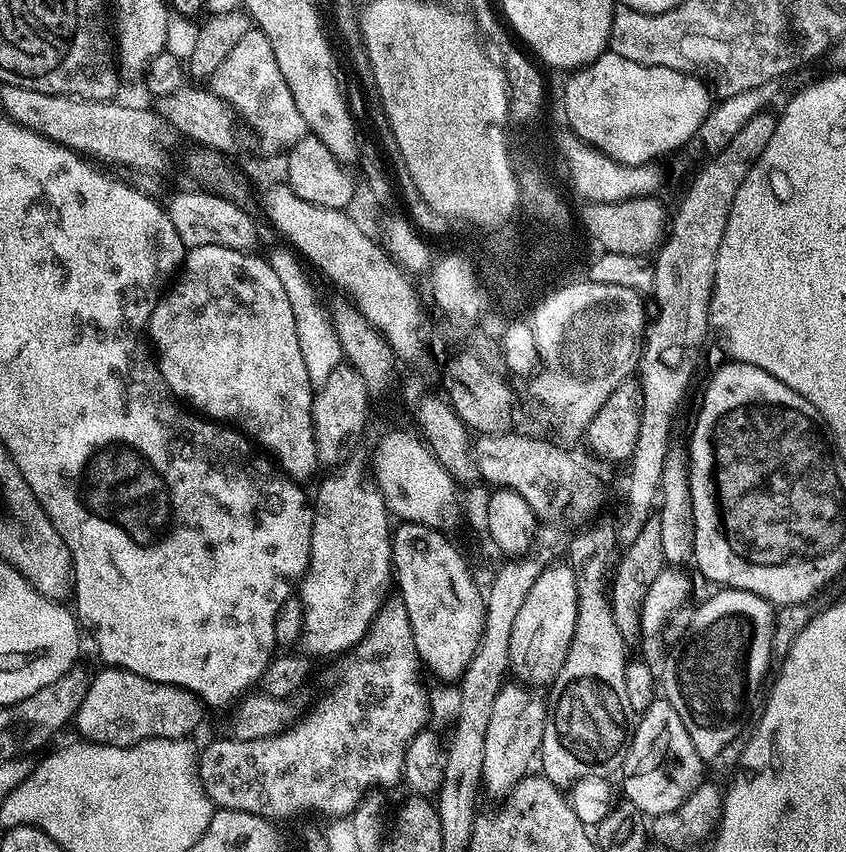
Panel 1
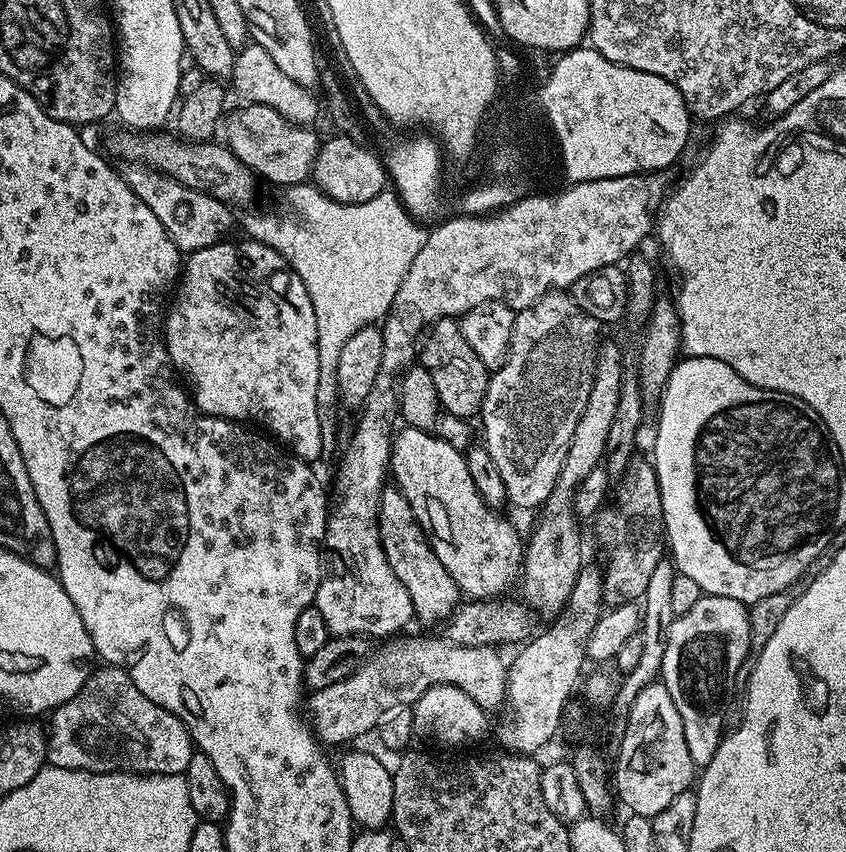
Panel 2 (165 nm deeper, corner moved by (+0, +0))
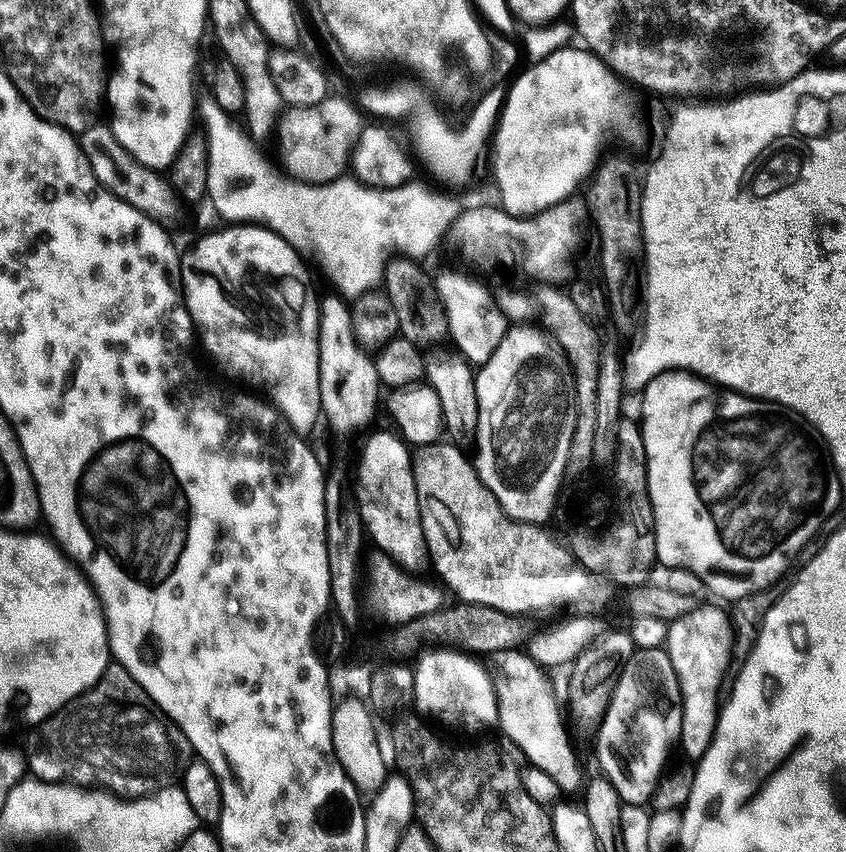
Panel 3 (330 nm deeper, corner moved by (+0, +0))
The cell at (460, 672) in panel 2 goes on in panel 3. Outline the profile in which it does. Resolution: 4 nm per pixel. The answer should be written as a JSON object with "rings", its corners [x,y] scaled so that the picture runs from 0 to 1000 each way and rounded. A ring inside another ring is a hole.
{"rings":[[[604,761],[587,765],[580,775],[579,792],[591,839],[590,858],[613,876],[615,884],[628,900],[645,904],[645,908],[650,908],[650,913],[655,913],[655,918],[668,931],[684,931],[693,910],[681,893],[681,883],[676,879],[676,869],[671,865],[662,826],[648,799],[649,790],[636,777],[626,773],[619,763]]]}

